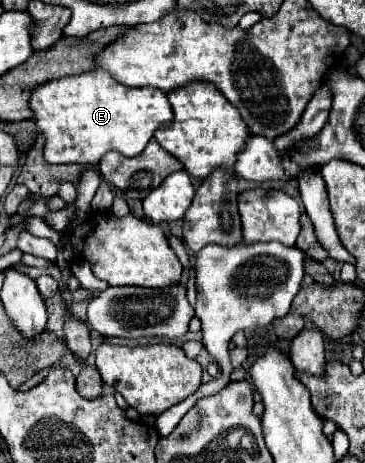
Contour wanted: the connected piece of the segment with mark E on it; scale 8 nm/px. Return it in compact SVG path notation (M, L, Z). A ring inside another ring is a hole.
M87 71L41 83L29 95L29 107L45 137L43 155L47 163L97 165L107 151L135 157L145 149L155 129L173 121L173 111L163 91L117 83L105 71Z

